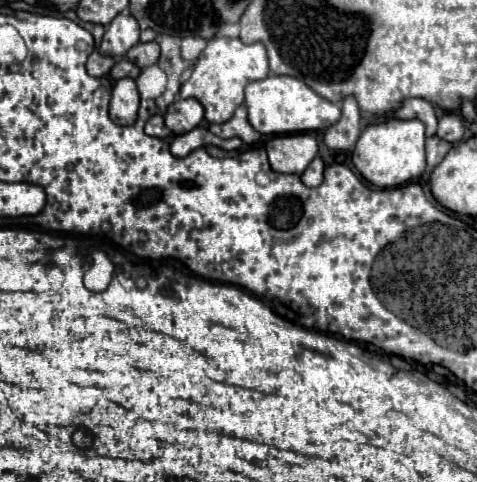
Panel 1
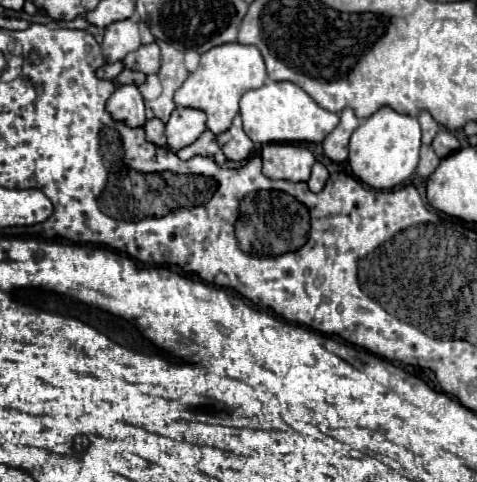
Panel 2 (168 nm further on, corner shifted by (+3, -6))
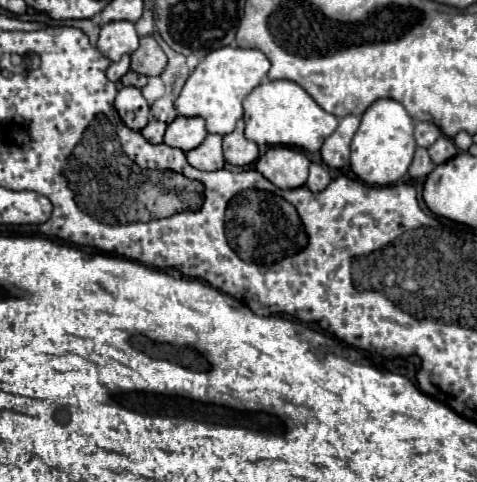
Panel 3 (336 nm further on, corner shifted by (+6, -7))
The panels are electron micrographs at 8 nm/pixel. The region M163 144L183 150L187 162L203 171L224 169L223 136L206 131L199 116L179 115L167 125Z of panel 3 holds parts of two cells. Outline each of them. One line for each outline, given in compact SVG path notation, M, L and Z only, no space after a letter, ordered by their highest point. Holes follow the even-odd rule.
M179 115L171 124L167 125L163 144L189 152L200 146L208 133L203 119L199 119L199 116Z
M208 133L200 146L185 152L185 154L187 162L198 170L216 171L224 169L223 136Z

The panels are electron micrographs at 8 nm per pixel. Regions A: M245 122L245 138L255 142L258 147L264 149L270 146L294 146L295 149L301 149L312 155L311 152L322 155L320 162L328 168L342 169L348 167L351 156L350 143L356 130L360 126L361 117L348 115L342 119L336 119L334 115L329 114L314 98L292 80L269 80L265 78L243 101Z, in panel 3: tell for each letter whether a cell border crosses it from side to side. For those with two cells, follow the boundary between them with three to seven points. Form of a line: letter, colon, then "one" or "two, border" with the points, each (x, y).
A: two, border (339, 119), (337, 126), (323, 140), (317, 151), (318, 153)

